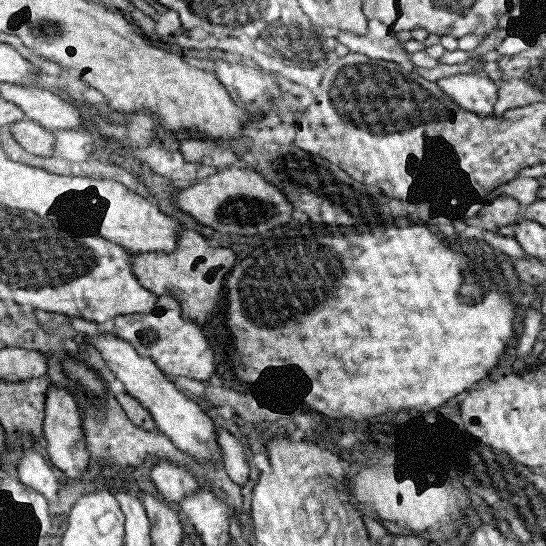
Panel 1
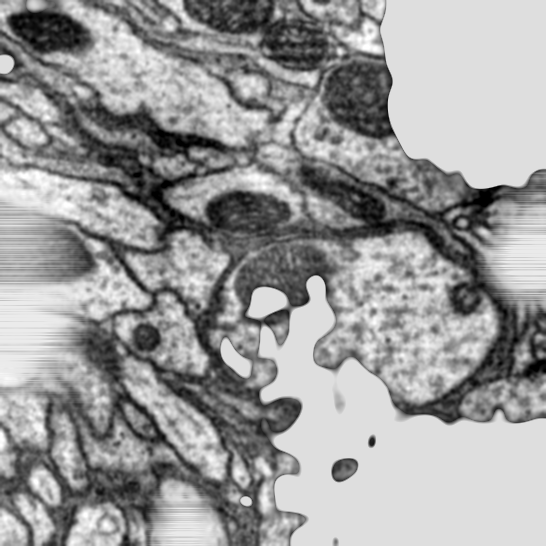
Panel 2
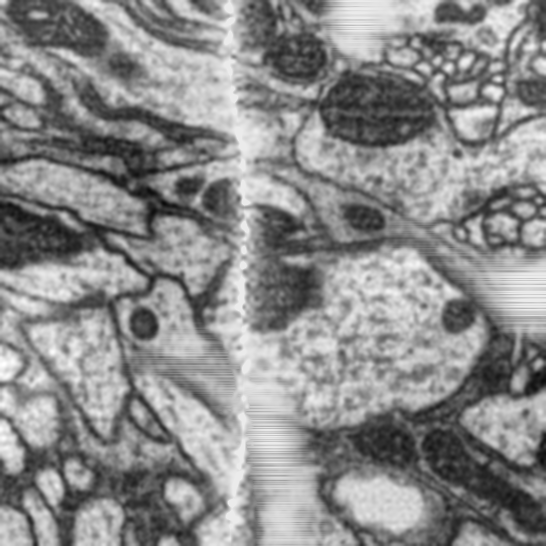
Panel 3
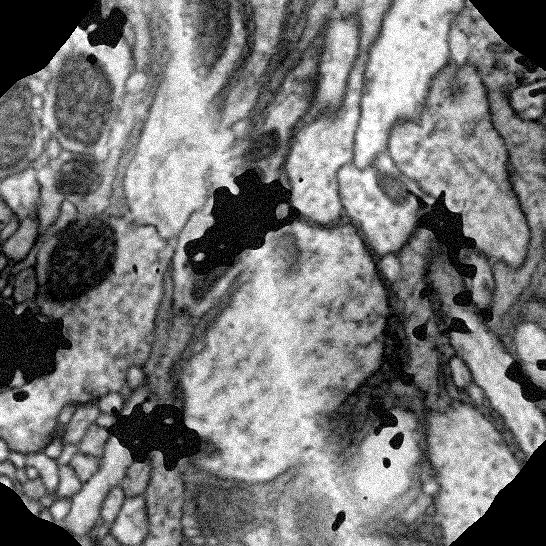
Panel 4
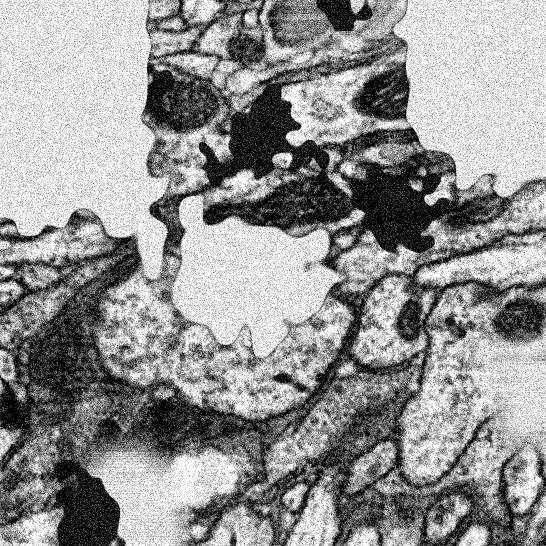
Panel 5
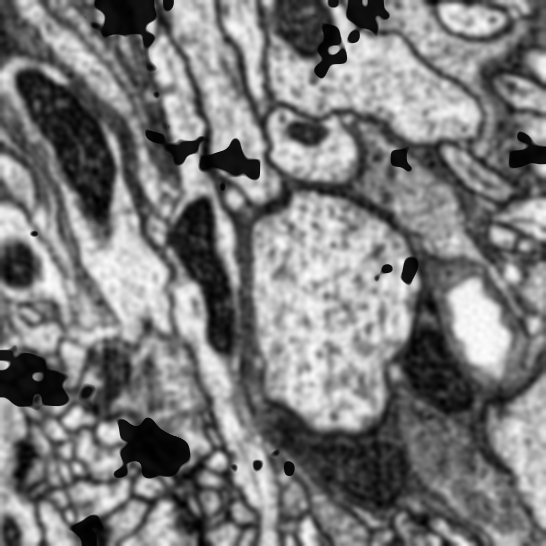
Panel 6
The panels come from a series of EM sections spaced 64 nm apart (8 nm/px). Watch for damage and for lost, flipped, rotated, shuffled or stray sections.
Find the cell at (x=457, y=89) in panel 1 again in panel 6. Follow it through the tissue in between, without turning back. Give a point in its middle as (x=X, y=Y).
(x=150, y=486)

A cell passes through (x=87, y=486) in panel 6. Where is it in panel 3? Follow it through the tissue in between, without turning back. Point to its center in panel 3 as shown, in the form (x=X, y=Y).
(x=494, y=93)

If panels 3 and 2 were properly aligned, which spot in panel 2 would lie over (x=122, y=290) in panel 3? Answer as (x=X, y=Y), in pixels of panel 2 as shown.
(x=122, y=302)

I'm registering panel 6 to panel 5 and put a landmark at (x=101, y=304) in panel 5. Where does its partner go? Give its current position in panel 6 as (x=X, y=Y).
(x=315, y=443)

